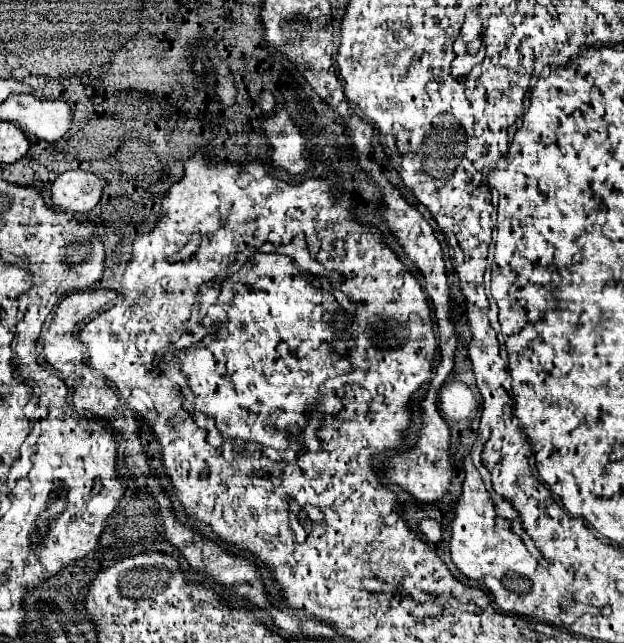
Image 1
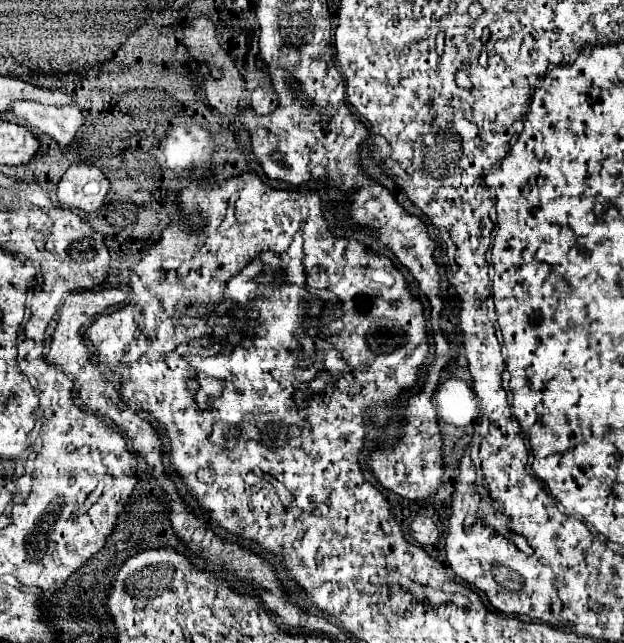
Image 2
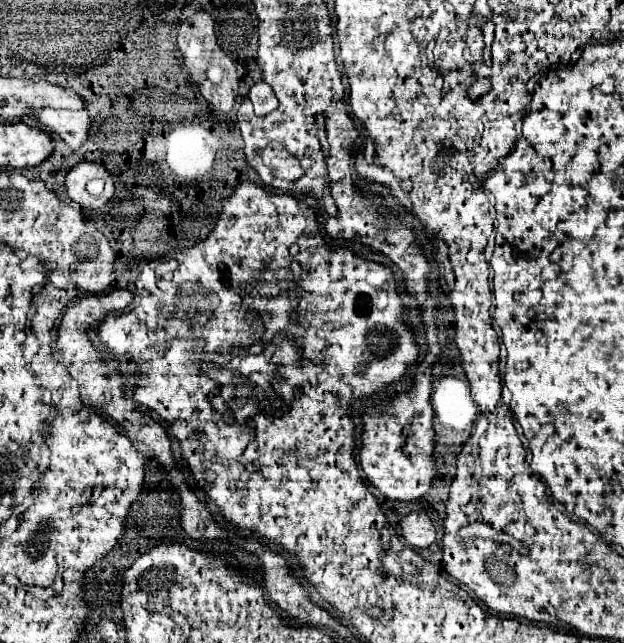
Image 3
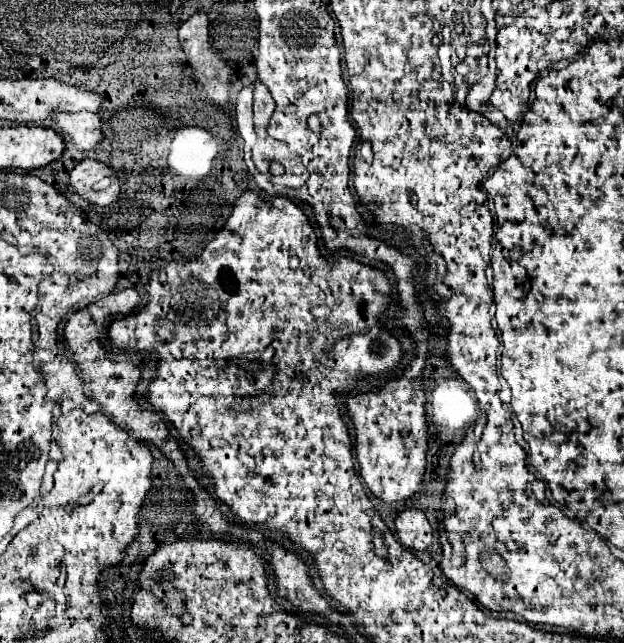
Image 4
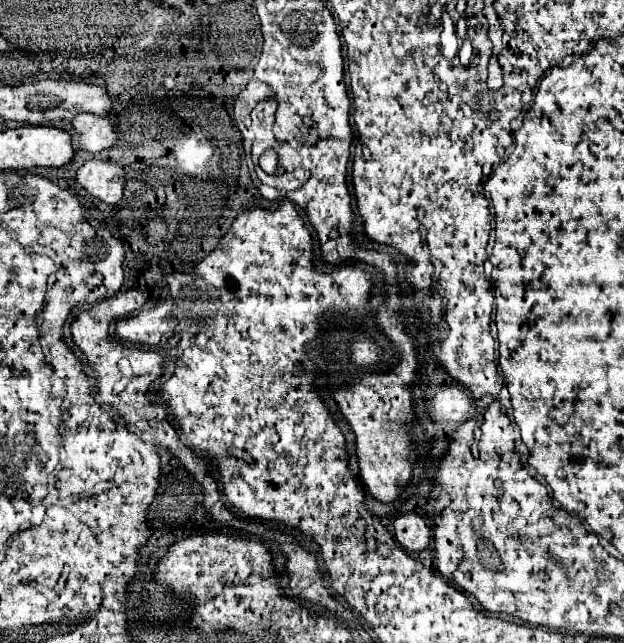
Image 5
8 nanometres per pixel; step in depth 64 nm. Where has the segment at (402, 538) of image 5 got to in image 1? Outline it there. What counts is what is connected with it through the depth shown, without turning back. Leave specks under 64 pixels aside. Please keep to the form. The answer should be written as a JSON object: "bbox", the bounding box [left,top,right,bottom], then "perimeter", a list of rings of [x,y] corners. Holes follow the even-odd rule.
{"bbox":[419,519,442,543],"perimeter":[[[423,519],[419,525],[419,531],[422,532],[424,540],[428,540],[428,542],[438,543],[442,538],[440,524],[434,522],[434,519]]]}

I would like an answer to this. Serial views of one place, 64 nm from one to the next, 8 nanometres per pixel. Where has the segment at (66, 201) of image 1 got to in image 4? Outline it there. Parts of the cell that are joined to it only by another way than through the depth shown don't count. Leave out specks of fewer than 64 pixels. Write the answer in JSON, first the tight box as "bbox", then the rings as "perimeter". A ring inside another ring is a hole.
{"bbox":[70,160,120,206],"perimeter":[[[82,160],[72,170],[70,184],[82,198],[100,206],[108,206],[120,196],[116,170],[98,160]]]}

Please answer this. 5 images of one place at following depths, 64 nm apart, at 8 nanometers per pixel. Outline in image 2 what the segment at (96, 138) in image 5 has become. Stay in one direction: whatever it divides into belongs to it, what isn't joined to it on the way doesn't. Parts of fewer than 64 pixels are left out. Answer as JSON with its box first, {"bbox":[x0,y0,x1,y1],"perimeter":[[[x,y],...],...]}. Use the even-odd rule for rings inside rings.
{"bbox":[12,102,84,146],"perimeter":[[[16,102],[16,106],[12,106],[12,114],[32,132],[46,134],[62,146],[72,144],[84,124],[84,116],[78,106],[56,108],[38,102]]]}

